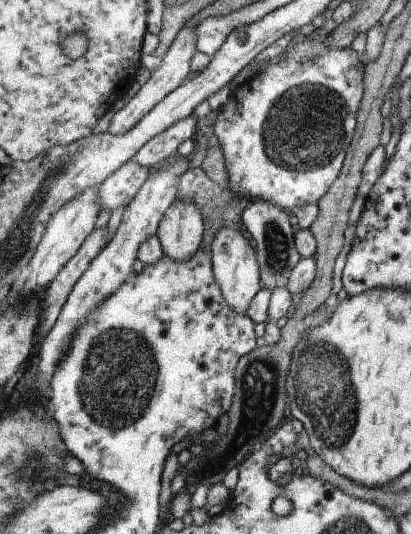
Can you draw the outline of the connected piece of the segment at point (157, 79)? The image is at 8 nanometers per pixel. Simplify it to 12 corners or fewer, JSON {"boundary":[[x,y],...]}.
{"boundary":[[197,26],[179,31],[160,66],[107,132],[130,132],[191,73]]}

